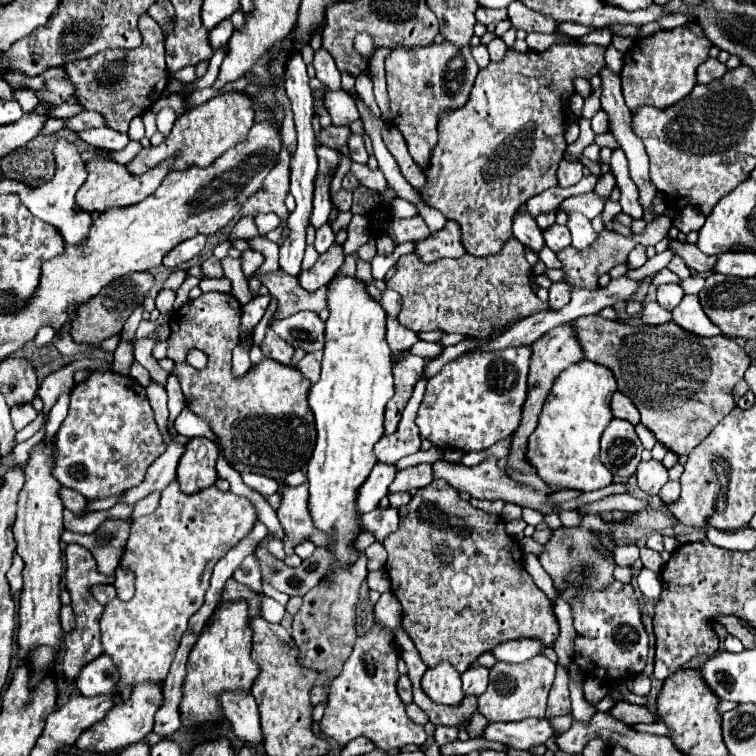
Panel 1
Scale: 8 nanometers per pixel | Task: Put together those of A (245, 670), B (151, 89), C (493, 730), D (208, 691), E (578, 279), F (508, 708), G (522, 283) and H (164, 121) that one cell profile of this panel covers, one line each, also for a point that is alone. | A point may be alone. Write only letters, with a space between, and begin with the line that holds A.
A D
B
C
E
F
G
H

